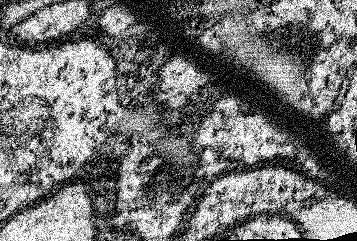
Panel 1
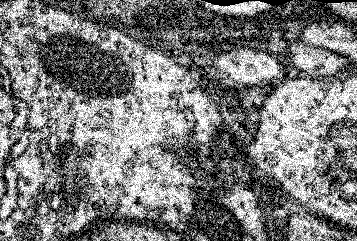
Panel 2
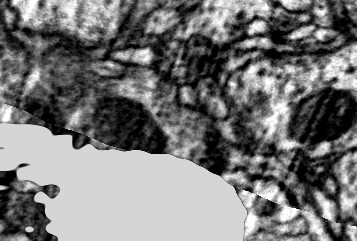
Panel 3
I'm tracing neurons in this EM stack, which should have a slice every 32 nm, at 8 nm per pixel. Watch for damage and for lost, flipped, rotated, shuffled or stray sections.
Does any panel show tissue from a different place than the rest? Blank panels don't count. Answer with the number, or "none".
3

